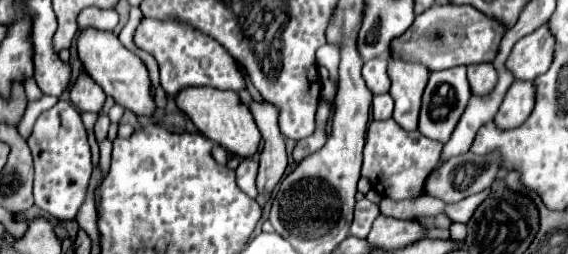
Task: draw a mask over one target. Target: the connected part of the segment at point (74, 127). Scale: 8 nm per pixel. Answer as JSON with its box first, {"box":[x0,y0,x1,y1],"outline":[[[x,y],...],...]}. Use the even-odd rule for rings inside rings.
{"box":[27,99,93,221],"outline":[[[59,99],[53,109],[37,117],[33,133],[29,135],[27,143],[35,159],[35,185],[33,185],[35,205],[57,219],[63,221],[77,219],[79,207],[87,197],[87,187],[93,171],[91,147],[79,111],[71,105],[71,101]]]}

